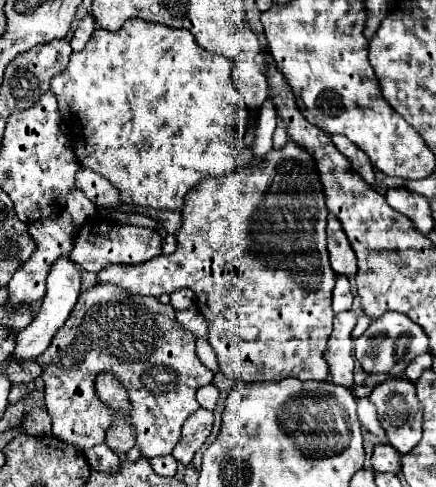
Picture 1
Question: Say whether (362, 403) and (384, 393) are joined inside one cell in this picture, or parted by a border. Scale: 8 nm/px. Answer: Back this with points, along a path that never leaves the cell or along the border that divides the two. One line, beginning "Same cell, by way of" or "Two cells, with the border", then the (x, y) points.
Two cells, with the border (369, 397), (376, 406), (380, 425), (382, 425), (384, 433), (388, 436), (389, 444)

